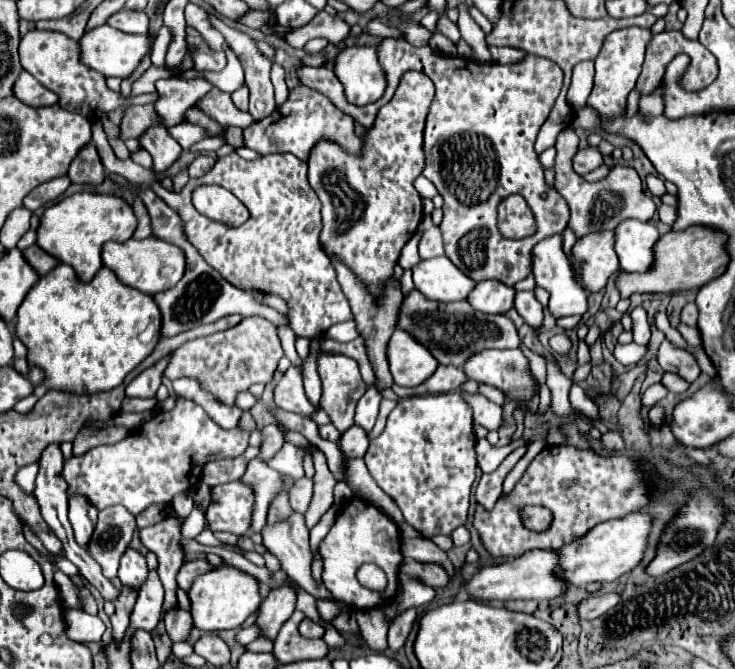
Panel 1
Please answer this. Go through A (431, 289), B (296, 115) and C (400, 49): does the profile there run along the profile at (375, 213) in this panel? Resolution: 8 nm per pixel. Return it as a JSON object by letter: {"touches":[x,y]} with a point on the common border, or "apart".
{"A":"apart","B":{"touches":[337,144]},"C":{"touches":[427,113]}}

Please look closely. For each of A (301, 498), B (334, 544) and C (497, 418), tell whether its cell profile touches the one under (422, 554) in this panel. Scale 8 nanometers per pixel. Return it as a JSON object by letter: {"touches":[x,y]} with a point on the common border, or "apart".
{"A":"apart","B":{"touches":[400,548]},"C":"apart"}

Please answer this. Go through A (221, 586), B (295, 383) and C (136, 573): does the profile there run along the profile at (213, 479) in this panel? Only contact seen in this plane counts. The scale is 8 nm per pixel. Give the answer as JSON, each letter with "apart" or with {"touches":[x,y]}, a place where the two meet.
{"A":"apart","B":"apart","C":"apart"}

